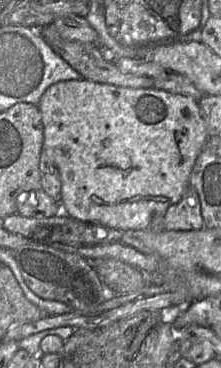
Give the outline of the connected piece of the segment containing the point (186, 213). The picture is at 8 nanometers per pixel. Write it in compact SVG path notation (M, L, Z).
M190 186L181 200L170 206L163 217L164 230L167 231L201 230L204 227L199 196Z

